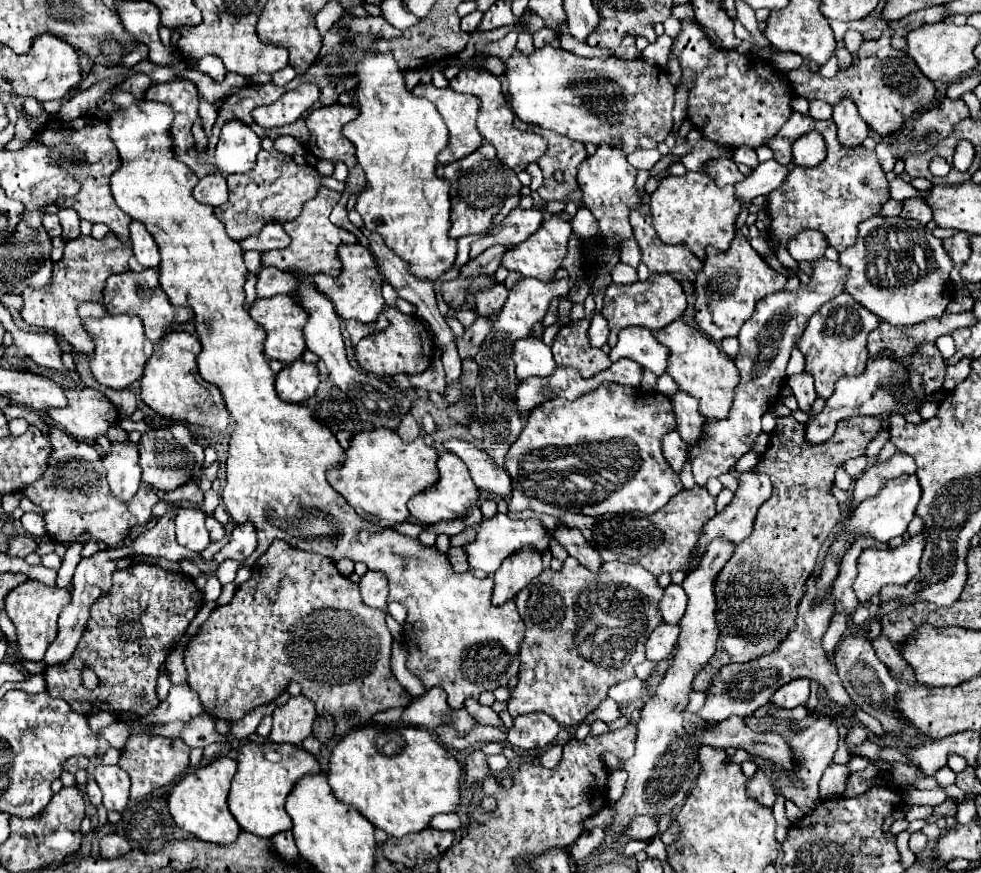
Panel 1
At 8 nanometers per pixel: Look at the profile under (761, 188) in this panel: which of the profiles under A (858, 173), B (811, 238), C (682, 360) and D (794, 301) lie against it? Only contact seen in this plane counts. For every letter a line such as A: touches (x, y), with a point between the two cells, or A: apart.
A: touches (784, 179)
B: apart
C: apart
D: apart

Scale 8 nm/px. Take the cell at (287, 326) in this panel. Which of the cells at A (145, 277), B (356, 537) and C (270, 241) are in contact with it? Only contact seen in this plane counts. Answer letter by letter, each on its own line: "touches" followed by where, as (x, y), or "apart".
A: apart
B: touches (263, 329)
C: apart

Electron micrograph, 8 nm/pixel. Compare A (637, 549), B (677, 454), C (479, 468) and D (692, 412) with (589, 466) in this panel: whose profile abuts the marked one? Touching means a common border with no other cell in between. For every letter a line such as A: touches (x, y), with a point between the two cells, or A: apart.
A: touches (621, 512)
B: touches (663, 454)
C: touches (510, 479)
D: touches (673, 413)

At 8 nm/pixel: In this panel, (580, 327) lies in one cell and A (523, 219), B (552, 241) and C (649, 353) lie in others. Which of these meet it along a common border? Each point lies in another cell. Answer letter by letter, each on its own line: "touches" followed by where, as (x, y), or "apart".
A: apart
B: apart
C: touches (608, 357)

